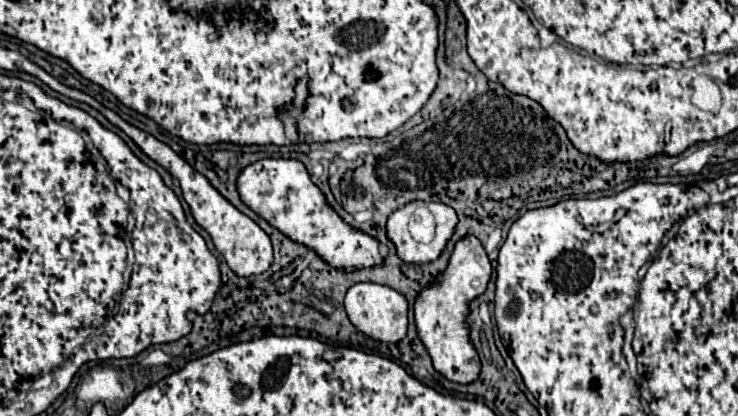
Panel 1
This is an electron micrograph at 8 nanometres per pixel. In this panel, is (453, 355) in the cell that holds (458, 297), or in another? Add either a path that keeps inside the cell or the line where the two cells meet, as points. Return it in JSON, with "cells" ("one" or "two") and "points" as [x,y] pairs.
{"cells":"one","points":[[455,326]]}

